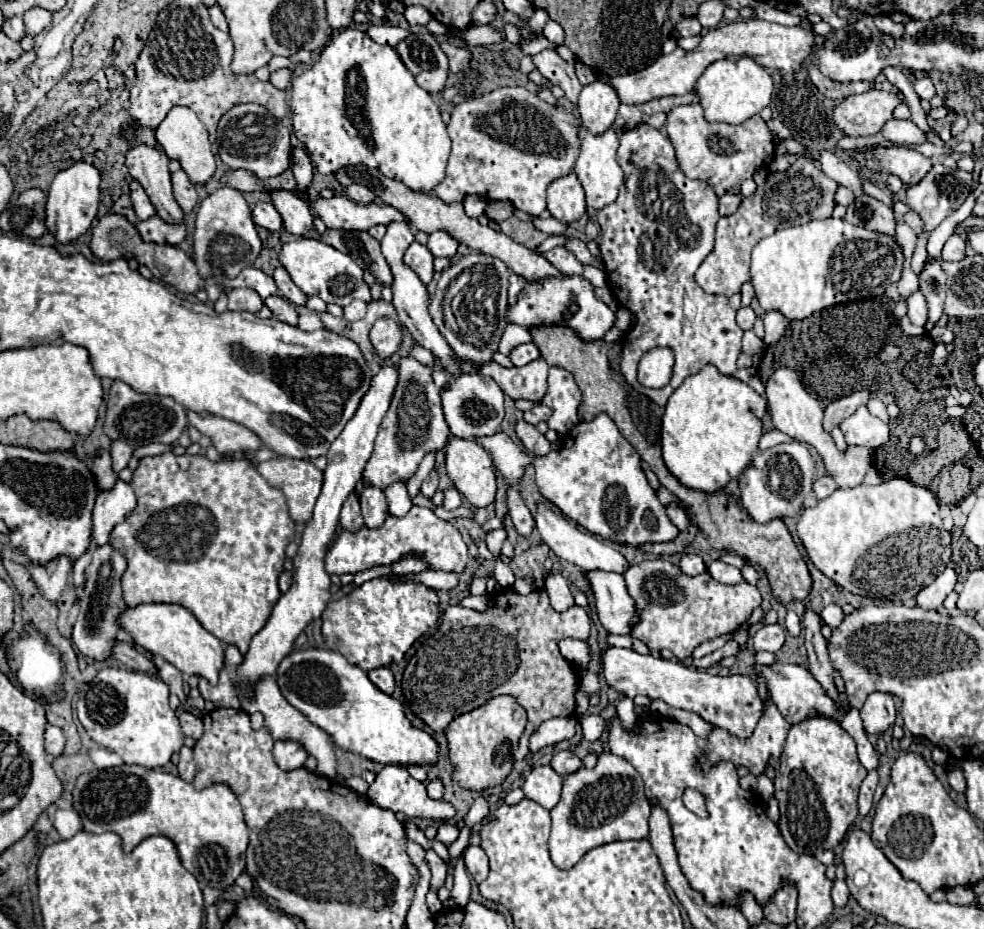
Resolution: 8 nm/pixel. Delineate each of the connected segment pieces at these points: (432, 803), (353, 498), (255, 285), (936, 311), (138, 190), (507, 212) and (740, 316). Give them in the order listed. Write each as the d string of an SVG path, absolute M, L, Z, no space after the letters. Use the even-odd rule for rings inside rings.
M383 766L379 772L377 772L377 778L375 782L369 786L367 790L367 800L373 804L373 806L379 806L379 808L387 808L387 810L393 810L393 812L405 812L409 818L413 816L421 816L421 818L429 818L429 820L449 820L455 816L455 808L449 804L449 802L443 802L443 800L431 800L425 792L425 784L417 782L409 770L405 766Z
M351 492L349 498L345 500L345 504L341 508L339 522L345 530L357 530L357 526L363 526L363 516L361 516L361 506L359 506L357 492Z
M247 266L245 270L241 270L241 274L233 280L227 280L227 278L213 278L217 284L221 286L227 286L227 288L239 288L239 286L249 286L253 290L257 290L257 294L265 300L267 296L273 296L277 294L277 284L273 282L271 276L263 274L261 270L253 268L253 266Z
M939 262L925 264L919 274L919 288L929 302L929 322L937 324L943 314L943 300L945 300L945 272L939 268Z
M131 182L131 202L133 202L133 208L135 208L135 214L139 220L149 220L151 216L155 216L155 208L151 204L151 200L147 198L145 190L141 188L139 182Z
M507 200L489 202L487 208L485 208L485 214L487 214L491 220L495 220L495 222L507 220L509 216L513 216L513 212L515 212L515 206L513 206L511 202L507 202Z
M747 306L747 308L739 308L739 312L737 312L737 324L743 328L743 330L751 330L753 328L753 324L755 324L755 312L753 312L753 308L751 306Z

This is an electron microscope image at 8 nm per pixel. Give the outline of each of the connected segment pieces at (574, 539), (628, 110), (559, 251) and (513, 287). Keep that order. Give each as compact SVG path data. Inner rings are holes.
M543 504L537 508L535 522L537 522L537 528L539 528L539 532L541 532L543 542L545 542L561 560L573 562L573 564L577 564L579 568L583 568L585 572L603 570L603 572L625 574L625 572L629 570L629 566L631 566L621 552L617 552L615 548L603 544L603 540L599 540L595 534L589 534L589 532L579 530L579 528L577 528L573 522L569 522L565 516L553 512L551 508L547 508L547 506L543 506Z
M621 104L617 120L615 120L615 130L629 130L633 126L639 126L643 122L643 116L637 106L631 104Z
M557 246L549 252L543 252L543 256L565 276L579 276L583 272L583 264L573 254L569 254L563 246Z
M511 272L511 278L509 278L509 304L513 304L517 300L517 294L523 286L525 286L525 278Z

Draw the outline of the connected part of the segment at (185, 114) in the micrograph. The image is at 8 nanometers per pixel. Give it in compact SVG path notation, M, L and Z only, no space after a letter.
M175 106L167 114L167 118L159 124L159 128L155 130L155 136L157 136L157 144L169 154L169 158L175 158L181 162L181 168L185 170L185 174L193 184L205 184L215 174L217 164L215 164L215 154L211 150L209 134L193 110L185 106Z

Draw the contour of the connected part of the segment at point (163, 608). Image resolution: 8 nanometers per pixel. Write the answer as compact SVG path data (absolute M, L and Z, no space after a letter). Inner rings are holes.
M139 604L135 608L125 608L117 622L127 634L131 634L137 646L151 654L159 654L185 674L197 674L207 678L211 684L217 684L223 666L223 644L207 632L187 608L179 604Z

